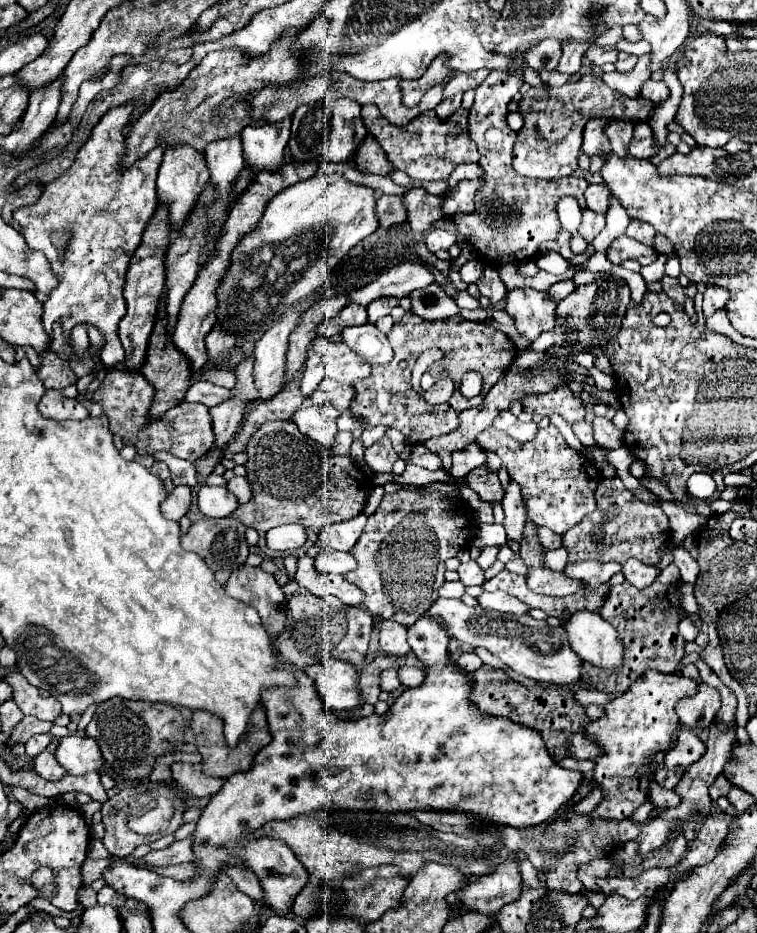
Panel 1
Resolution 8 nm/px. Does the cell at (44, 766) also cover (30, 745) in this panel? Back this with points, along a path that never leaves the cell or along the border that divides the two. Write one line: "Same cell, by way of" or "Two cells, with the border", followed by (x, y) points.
Two cells, with the border (33, 758), (41, 754), (41, 752), (44, 752), (45, 748), (47, 748), (47, 746), (50, 745), (50, 743), (55, 739)

